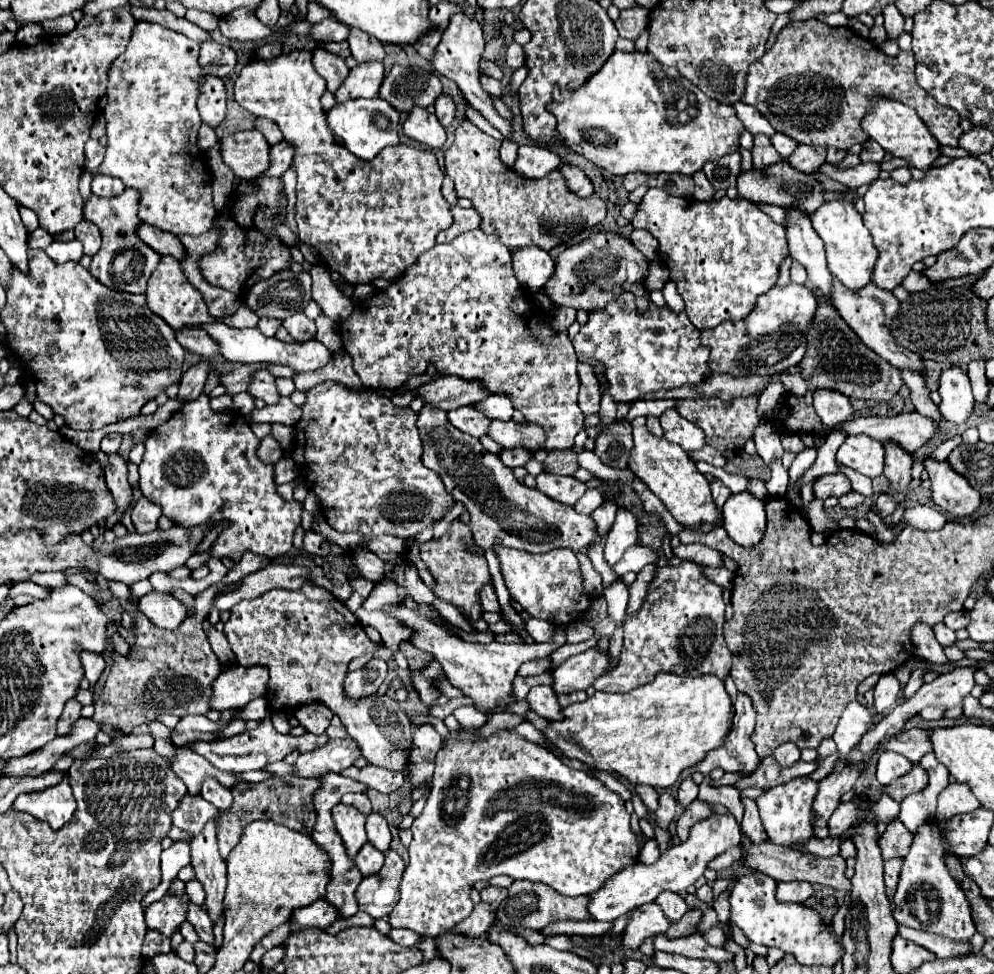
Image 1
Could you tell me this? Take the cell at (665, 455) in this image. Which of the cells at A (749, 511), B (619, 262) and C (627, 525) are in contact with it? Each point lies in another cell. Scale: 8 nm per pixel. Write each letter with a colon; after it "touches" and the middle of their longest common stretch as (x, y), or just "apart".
A: touches (722, 517)
B: apart
C: apart

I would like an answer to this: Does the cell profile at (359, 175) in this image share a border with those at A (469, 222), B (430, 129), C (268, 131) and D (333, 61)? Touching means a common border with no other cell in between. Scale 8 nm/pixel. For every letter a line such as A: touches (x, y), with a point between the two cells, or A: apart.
A: touches (448, 227)
B: touches (425, 148)
C: touches (274, 122)
D: touches (317, 71)

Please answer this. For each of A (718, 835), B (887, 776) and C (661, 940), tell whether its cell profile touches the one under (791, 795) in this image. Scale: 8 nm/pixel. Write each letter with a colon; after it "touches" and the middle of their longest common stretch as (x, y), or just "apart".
A: apart
B: apart
C: apart

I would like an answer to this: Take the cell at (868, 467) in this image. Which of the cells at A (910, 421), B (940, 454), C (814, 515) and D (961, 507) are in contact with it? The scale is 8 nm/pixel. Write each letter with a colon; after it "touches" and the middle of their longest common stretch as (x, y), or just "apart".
A: touches (868, 436)
B: apart
C: apart
D: apart

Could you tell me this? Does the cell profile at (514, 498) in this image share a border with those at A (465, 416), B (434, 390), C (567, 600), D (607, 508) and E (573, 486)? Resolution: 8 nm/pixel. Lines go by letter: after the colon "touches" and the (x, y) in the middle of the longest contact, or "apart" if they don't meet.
A: touches (457, 427)
B: touches (435, 406)
C: touches (501, 568)
D: touches (596, 526)
E: touches (552, 499)

